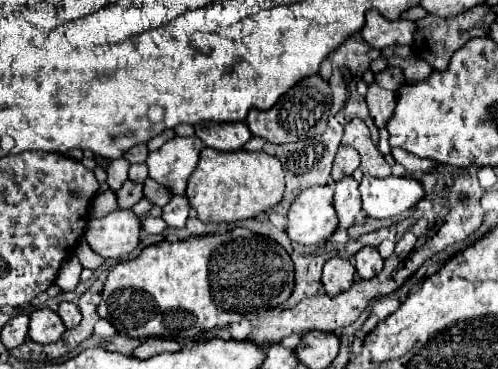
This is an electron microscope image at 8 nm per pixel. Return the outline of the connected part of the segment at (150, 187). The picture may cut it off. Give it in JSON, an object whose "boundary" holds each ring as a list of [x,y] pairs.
{"boundary":[[[147,178],[143,184],[143,198],[149,200],[153,206],[165,206],[167,200],[171,200],[171,192],[155,180]]]}

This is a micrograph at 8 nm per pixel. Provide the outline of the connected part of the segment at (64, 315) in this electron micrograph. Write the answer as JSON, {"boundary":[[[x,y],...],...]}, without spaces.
{"boundary":[[[61,302],[57,314],[61,316],[61,320],[63,320],[63,324],[65,324],[67,328],[73,328],[73,326],[79,324],[79,320],[81,320],[81,312],[79,312],[77,304],[73,304],[73,302]]]}

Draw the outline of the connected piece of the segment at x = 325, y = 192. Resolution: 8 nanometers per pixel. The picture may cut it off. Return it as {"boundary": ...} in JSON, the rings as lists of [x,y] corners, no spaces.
{"boundary":[[[311,186],[303,190],[287,212],[287,236],[299,244],[321,244],[337,228],[333,188]]]}

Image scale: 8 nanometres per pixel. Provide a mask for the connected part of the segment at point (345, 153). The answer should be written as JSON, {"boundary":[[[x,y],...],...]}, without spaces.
{"boundary":[[[339,146],[337,156],[333,160],[333,170],[331,170],[331,178],[337,182],[345,176],[351,176],[359,166],[359,154],[355,154],[353,148],[343,148]]]}

